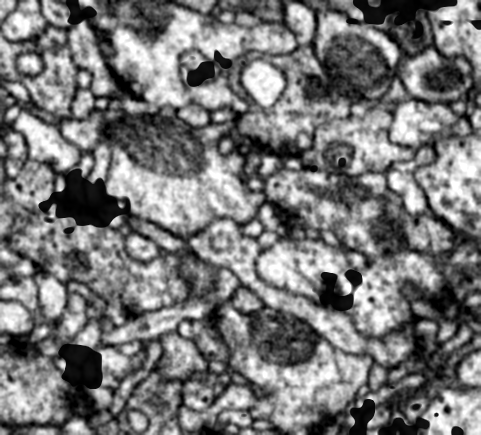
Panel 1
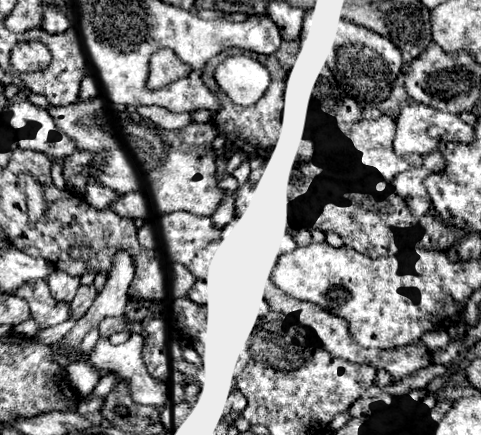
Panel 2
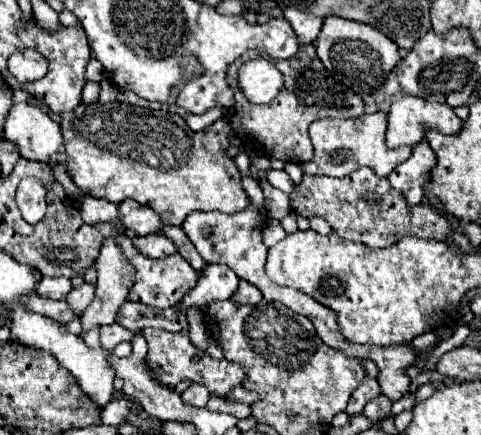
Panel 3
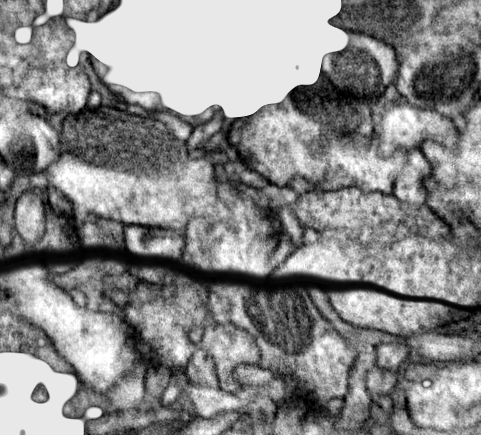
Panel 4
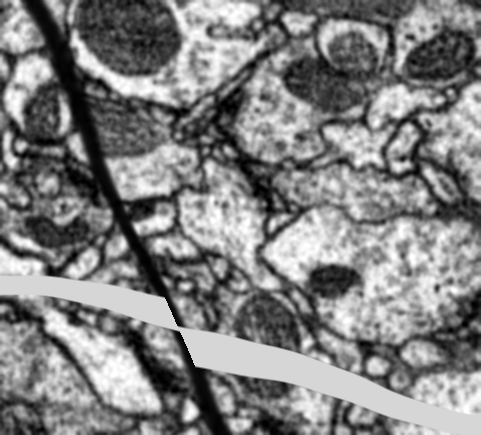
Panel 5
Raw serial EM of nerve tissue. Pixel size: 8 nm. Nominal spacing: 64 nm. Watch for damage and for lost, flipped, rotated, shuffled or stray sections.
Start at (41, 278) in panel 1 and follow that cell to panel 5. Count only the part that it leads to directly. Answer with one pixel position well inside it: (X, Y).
(85, 263)

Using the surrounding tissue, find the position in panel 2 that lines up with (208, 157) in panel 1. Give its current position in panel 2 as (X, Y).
(180, 157)

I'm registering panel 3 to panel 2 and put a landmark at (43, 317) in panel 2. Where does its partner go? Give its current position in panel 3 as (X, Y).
(39, 323)

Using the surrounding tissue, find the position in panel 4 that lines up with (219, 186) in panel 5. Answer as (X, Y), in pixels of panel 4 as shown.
(231, 210)

